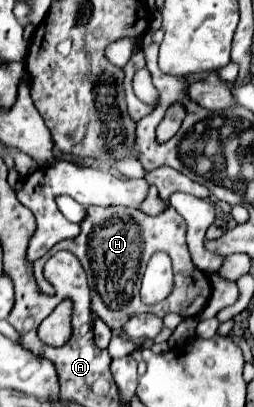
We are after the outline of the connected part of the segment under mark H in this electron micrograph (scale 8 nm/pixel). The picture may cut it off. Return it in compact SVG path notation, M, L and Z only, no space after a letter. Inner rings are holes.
M91 207L91 213L87 213L85 221L81 223L81 235L77 239L67 239L53 245L47 257L65 249L83 263L83 269L91 279L91 311L113 331L119 331L133 315L139 313L153 313L157 317L165 317L167 313L193 317L201 313L203 305L209 299L211 285L191 261L185 231L185 219L173 207L167 207L159 215L143 215L139 209L129 207ZM155 251L169 253L173 261L173 297L163 303L145 305L139 299L141 275L145 271L145 263ZM197 297L201 297L201 301L197 301Z

